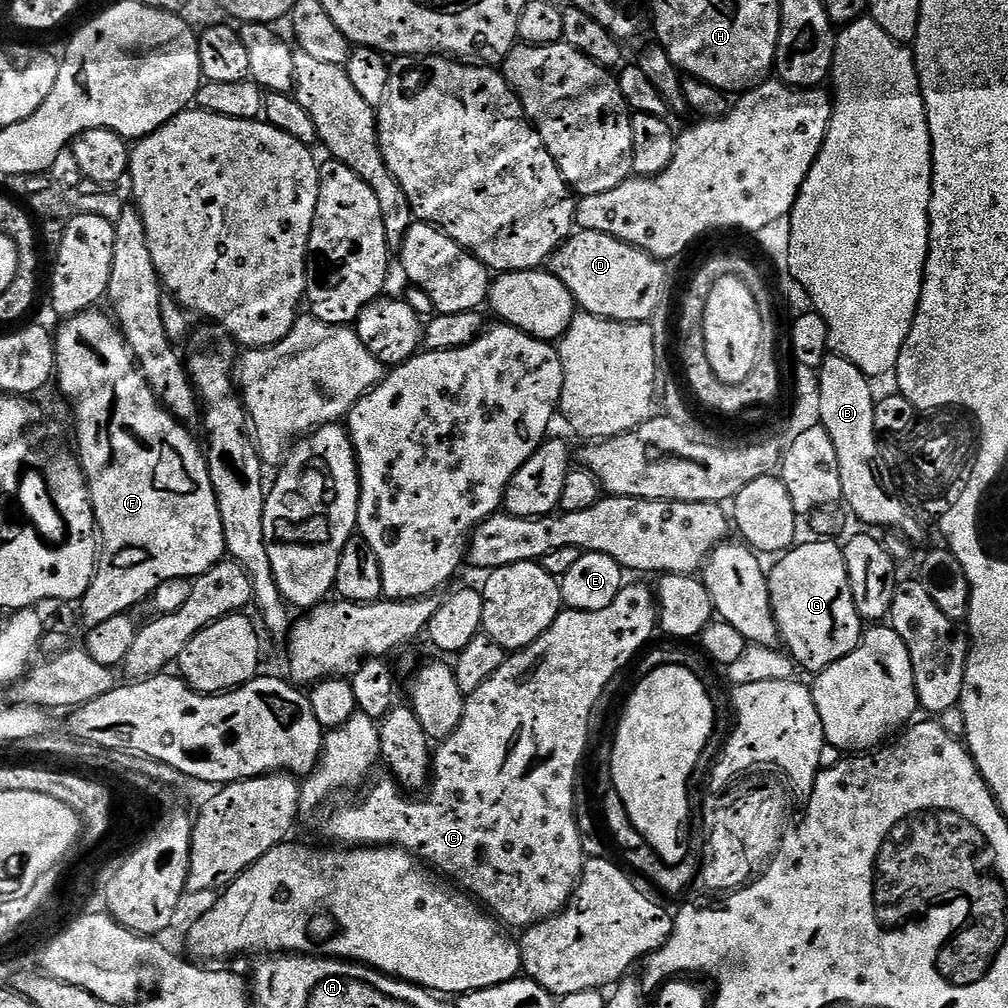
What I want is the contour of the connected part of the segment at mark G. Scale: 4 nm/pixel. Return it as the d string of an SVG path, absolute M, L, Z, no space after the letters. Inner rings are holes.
M815 538L809 544L797 543L779 557L780 560L768 572L768 589L770 600L780 627L780 637L786 647L788 656L797 665L811 674L819 674L834 662L838 662L846 654L850 654L861 642L862 621L854 606L854 598L850 590L850 578L846 570L843 547L832 538Z

